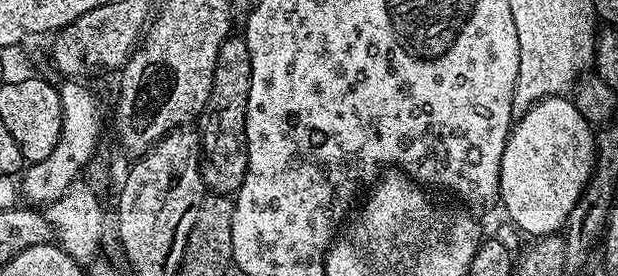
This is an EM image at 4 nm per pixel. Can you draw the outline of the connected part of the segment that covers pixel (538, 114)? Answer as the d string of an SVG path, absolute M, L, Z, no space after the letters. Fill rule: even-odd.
M548 96L517 118L500 162L500 205L509 219L531 237L557 234L592 175L596 159L593 126L567 96Z

